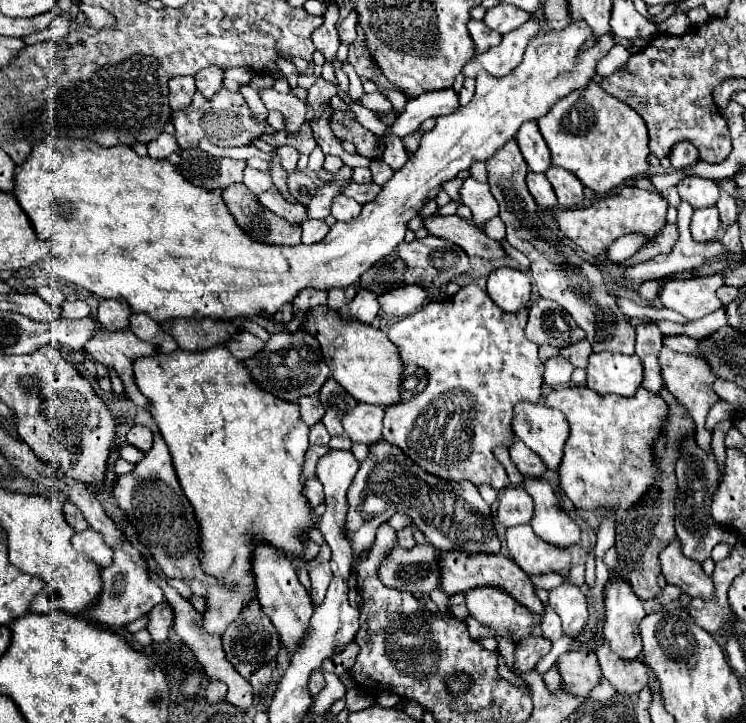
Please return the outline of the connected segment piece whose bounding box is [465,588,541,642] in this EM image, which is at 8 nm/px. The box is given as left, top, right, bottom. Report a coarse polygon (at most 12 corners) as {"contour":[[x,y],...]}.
{"contour":[[499,588],[465,592],[473,618],[511,642],[541,616]]}

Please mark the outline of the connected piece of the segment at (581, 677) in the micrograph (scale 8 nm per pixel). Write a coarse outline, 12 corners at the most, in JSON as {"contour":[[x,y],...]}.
{"contour":[[587,646],[561,654],[555,666],[563,690],[587,698],[601,680]]}

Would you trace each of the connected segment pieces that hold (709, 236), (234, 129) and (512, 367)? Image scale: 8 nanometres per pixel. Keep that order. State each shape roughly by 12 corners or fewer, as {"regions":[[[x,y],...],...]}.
{"regions":[[[717,208],[693,212],[695,242],[717,238],[721,220]],[[201,92],[173,112],[179,146],[201,138],[215,146],[247,146],[275,132],[253,122],[245,98]],[[475,284],[389,330],[425,390],[383,440],[503,488],[515,402],[541,400],[527,310]]]}

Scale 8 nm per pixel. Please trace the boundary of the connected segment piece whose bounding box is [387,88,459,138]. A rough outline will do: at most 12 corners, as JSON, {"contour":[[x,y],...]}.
{"contour":[[451,88],[421,94],[405,104],[387,132],[417,132],[427,118],[451,114],[459,96]]}

